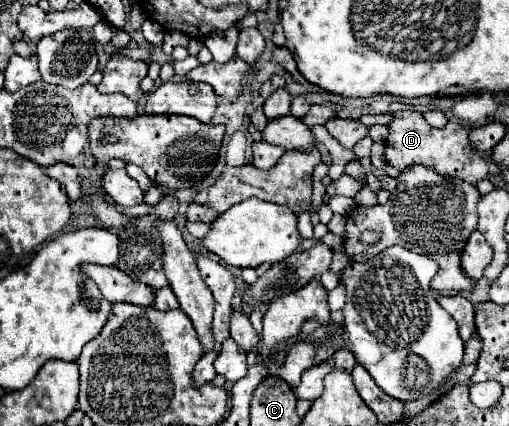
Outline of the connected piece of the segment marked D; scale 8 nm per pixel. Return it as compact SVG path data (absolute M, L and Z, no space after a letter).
M418 111L394 113L394 119L388 125L388 137L386 137L386 161L388 165L394 165L398 171L406 171L412 165L426 165L438 171L440 175L458 177L472 185L488 177L488 163L480 157L476 149L472 149L468 141L468 131L460 123L448 121L442 129L436 129L428 125L422 113Z

